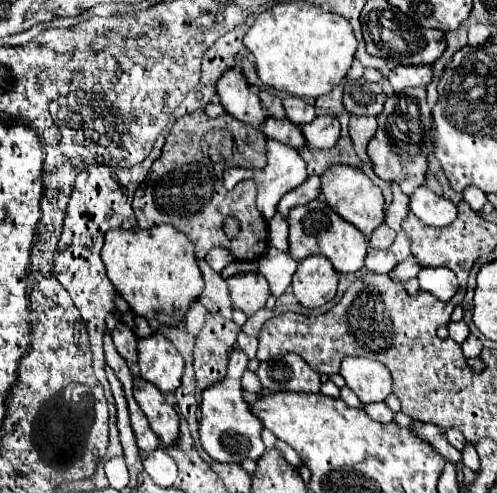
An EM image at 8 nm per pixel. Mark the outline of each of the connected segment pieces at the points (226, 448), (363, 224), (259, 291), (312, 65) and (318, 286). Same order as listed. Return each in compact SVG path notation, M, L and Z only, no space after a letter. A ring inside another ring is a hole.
M239 347L233 349L231 359L229 359L229 367L227 367L227 377L215 385L211 385L209 389L203 391L203 399L201 399L201 423L199 423L199 435L201 435L201 447L205 449L205 453L219 461L219 463L241 463L245 459L253 459L257 461L263 451L265 445L261 441L261 421L251 415L247 401L243 399L243 389L241 389L241 375L247 369L249 357L245 355L245 351L241 351Z
M335 165L329 167L323 175L321 175L321 193L327 199L327 205L345 221L349 221L351 225L355 225L365 237L371 237L373 229L377 229L377 225L383 223L383 211L385 211L385 199L381 189L357 167L349 167L349 165Z
M243 273L227 279L233 309L243 311L247 317L265 307L269 297L269 283L261 273Z
M307 1L279 3L261 13L245 33L243 43L255 55L259 79L295 97L331 93L345 79L357 49L357 39L345 17L323 11L319 5Z
M307 257L299 263L293 275L293 295L303 307L321 307L329 303L339 285L339 273L325 261L325 257Z

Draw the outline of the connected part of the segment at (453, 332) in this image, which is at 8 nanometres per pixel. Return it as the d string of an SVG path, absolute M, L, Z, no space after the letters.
M463 321L457 323L449 323L449 337L457 343L463 343L463 339L469 335L469 327Z

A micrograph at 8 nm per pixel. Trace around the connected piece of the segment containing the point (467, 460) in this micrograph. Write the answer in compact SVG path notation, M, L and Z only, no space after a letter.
M467 441L461 453L463 453L463 465L465 465L465 467L469 467L469 469L473 469L473 471L477 471L477 469L479 469L479 457L477 457L475 445Z

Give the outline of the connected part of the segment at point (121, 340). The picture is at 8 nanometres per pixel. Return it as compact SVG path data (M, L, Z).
M117 323L117 327L111 331L111 337L113 337L113 343L119 351L119 355L129 363L137 363L137 337L135 333L125 325L125 323Z

